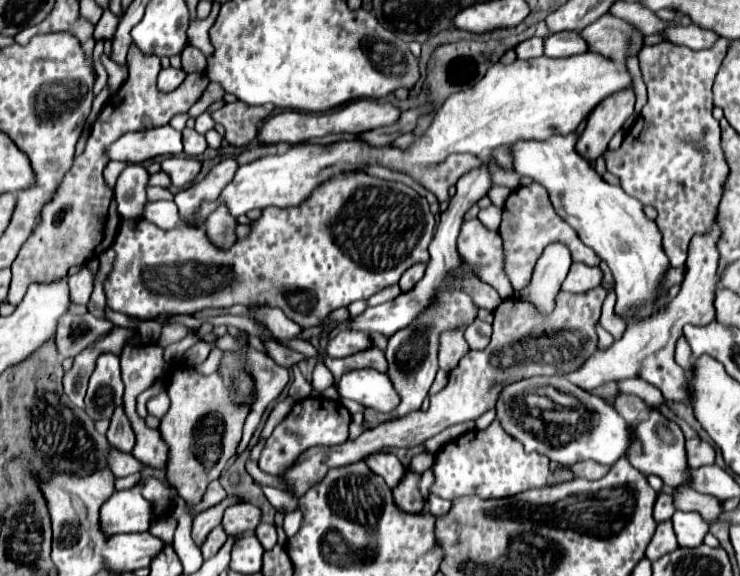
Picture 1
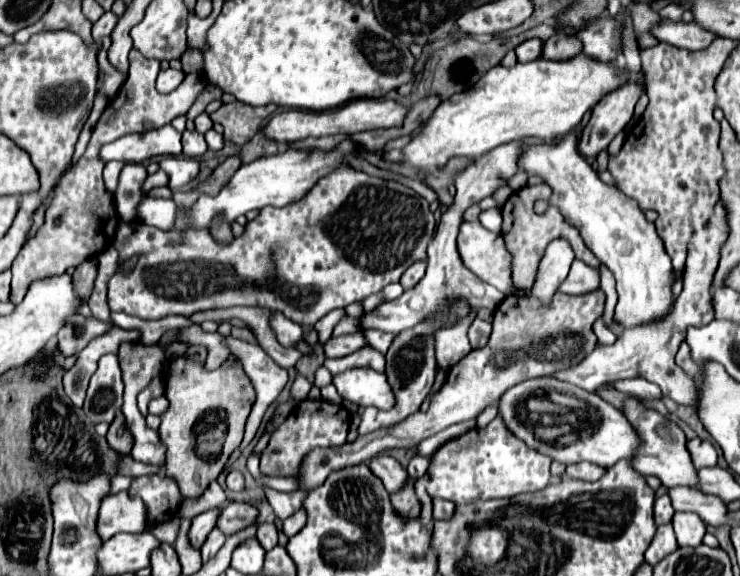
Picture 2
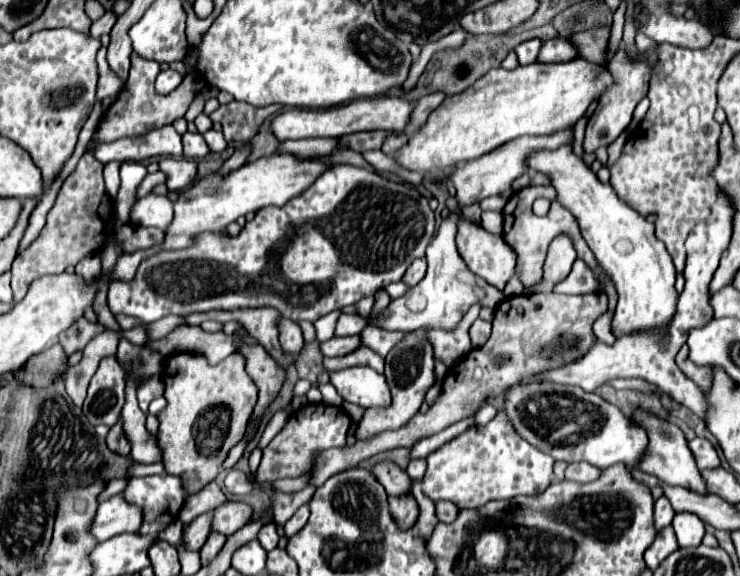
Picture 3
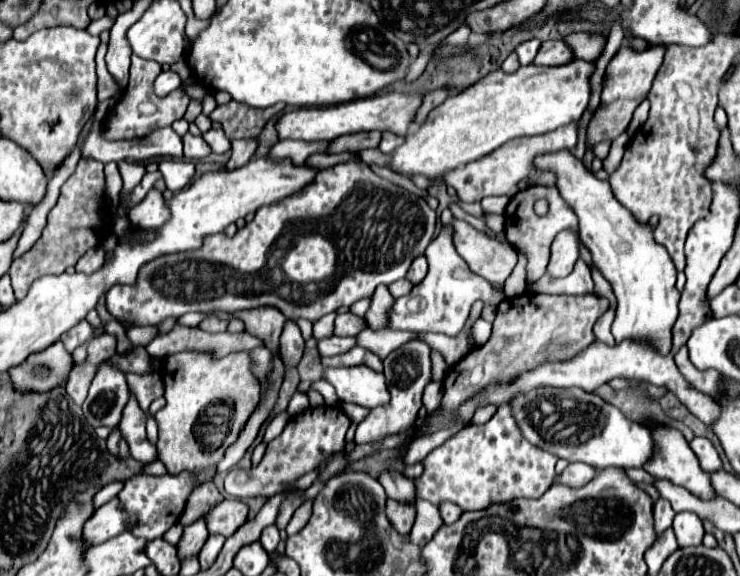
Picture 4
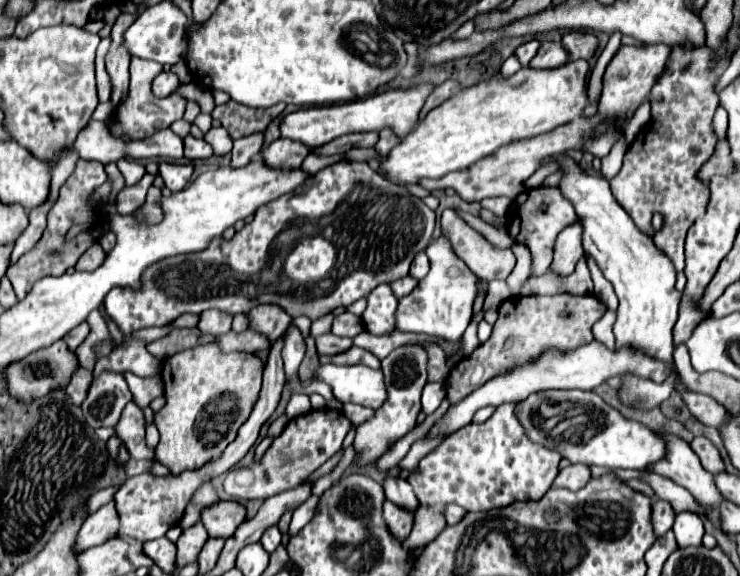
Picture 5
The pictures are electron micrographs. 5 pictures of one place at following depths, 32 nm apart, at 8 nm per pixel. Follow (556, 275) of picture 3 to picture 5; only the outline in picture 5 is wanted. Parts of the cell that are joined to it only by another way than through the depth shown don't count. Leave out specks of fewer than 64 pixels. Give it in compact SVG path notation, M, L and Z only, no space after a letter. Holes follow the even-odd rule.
M580 224L564 228L554 242L554 258L550 270L558 276L568 276L574 272L576 262L584 256L582 248L582 228Z

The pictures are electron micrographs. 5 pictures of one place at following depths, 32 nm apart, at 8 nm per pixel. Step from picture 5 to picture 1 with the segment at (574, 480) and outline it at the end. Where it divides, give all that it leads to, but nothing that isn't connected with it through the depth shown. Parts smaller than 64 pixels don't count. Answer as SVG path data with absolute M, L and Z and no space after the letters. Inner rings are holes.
M582 460L582 462L578 462L578 464L572 466L572 472L574 472L578 478L586 478L586 480L602 478L608 470L610 470L610 466L596 464L594 460Z

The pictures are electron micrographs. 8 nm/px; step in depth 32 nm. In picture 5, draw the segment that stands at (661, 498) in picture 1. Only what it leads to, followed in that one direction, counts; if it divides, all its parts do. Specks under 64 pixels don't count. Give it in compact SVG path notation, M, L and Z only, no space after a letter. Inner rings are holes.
M656 500L652 504L652 524L654 524L656 536L664 536L664 532L672 528L674 518L676 518L676 512L672 512L672 506L666 504L664 500Z

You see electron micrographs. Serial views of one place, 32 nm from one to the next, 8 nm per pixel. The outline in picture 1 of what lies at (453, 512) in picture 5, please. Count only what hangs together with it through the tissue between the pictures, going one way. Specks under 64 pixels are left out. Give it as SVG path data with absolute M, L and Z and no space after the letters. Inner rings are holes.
M428 494L428 508L430 508L430 512L434 516L442 516L444 512L448 512L448 506L450 506L448 500L444 500L444 498L436 496L436 494Z

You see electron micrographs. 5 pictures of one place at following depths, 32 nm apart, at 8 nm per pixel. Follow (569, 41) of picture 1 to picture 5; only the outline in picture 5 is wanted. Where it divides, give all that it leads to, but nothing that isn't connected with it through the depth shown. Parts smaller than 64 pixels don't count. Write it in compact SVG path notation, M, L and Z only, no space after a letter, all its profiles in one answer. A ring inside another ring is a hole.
M544 42L538 54L532 58L532 68L558 68L570 60L562 42Z

